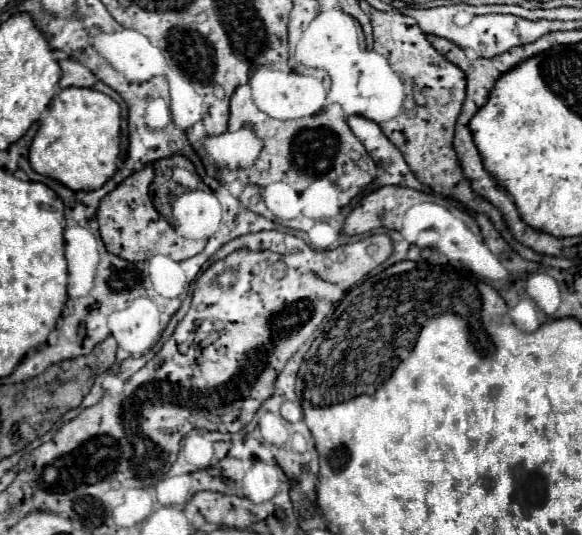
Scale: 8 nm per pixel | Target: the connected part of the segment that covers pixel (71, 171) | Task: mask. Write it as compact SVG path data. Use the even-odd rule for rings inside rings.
M65 88L61 90L47 114L41 120L41 126L33 138L33 144L29 148L29 162L31 168L43 176L55 178L63 182L71 190L97 190L101 188L117 170L117 158L119 158L119 104L105 96L103 92L91 90L91 88Z

